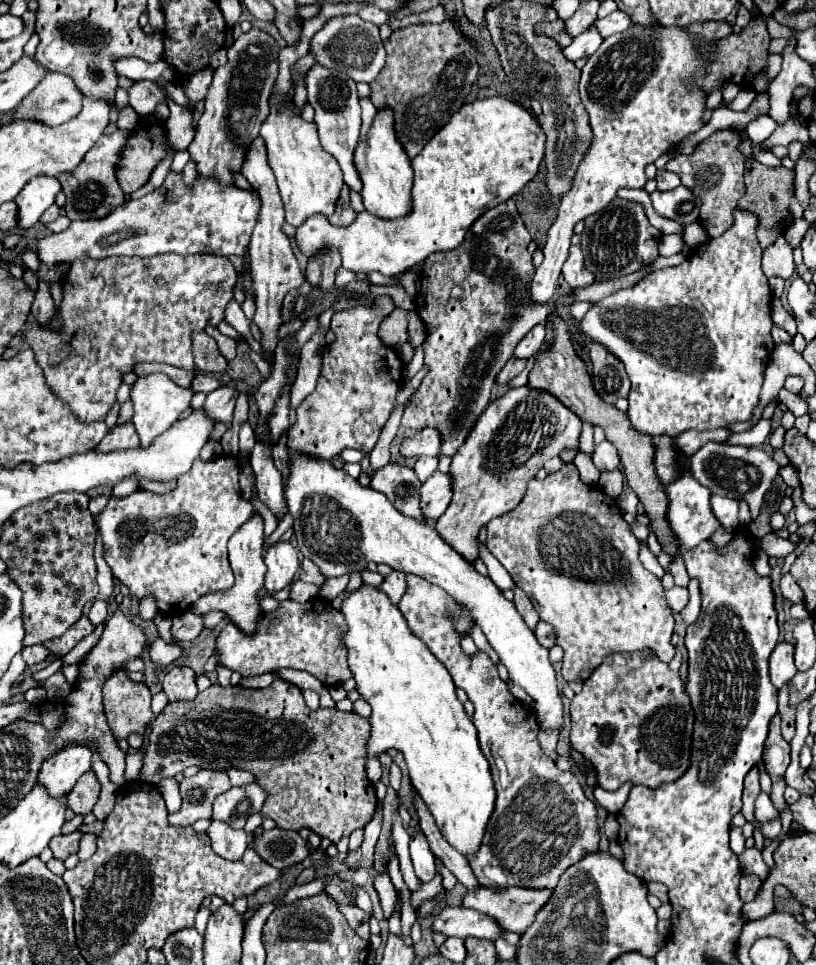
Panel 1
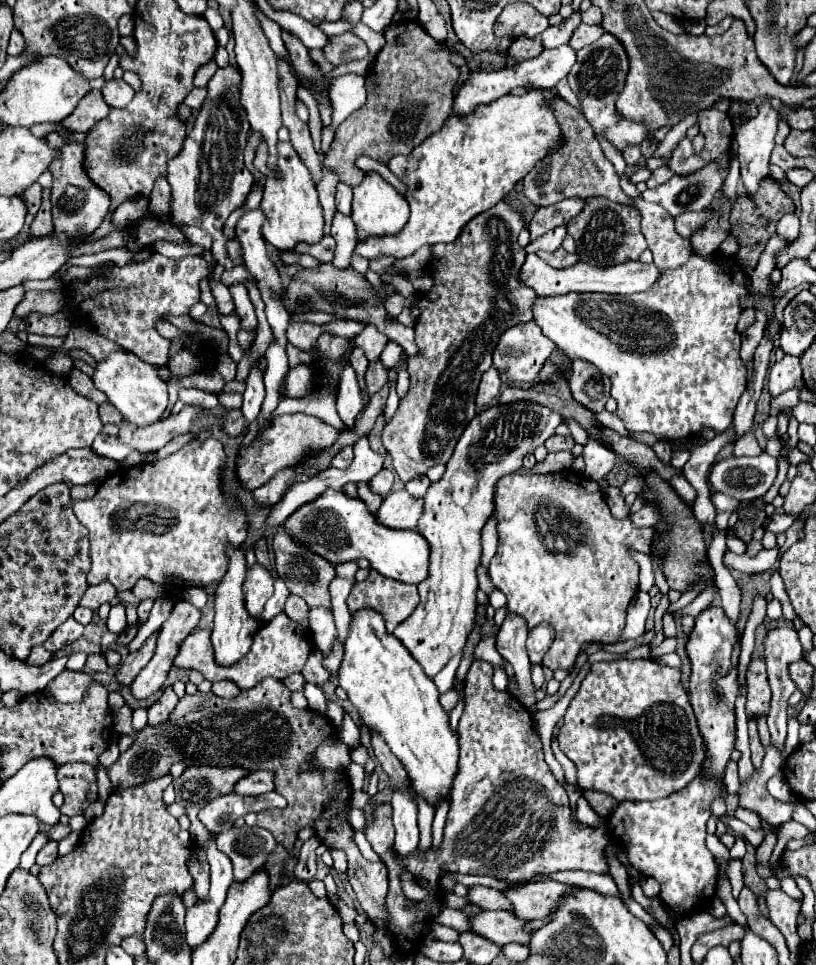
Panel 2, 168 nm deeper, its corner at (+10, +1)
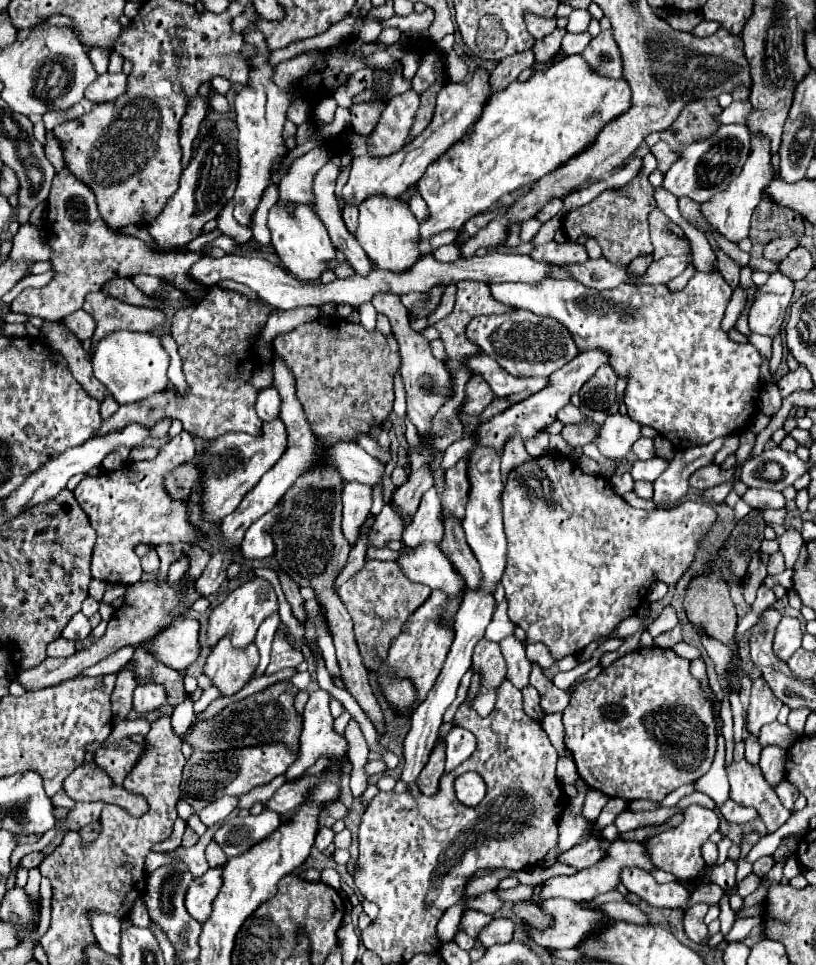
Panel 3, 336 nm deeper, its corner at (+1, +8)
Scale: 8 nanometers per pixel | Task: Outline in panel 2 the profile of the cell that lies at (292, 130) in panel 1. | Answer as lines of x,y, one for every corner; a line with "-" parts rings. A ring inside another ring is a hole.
279,142
277,144
277,150
279,150
277,172
281,172
283,176
281,178
273,176
265,166
265,160
267,160
265,150
267,148
261,144
253,160
255,168
267,176
267,182
263,188
263,202
261,202
261,210
265,212
265,224
261,228
261,236
279,250
295,250
299,242
317,244
323,238
323,212
317,200
317,188
311,182
309,170
303,166
291,142

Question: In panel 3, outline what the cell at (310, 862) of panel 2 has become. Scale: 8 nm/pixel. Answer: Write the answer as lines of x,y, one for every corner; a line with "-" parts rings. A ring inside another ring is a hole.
322,827
318,831
318,835
316,835
316,849
318,851
326,851
330,847
332,839
334,839
334,831
330,827

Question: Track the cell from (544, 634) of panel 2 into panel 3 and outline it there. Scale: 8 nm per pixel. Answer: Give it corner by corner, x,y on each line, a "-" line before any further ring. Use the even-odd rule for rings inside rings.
530,643
530,645
526,645
526,657
530,661
538,663
542,669
554,665
554,659
550,657
550,651
548,651
548,647
544,643

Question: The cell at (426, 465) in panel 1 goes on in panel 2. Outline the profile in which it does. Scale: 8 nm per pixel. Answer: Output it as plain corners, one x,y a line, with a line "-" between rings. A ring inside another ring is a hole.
417,476
417,478
413,478
413,480
409,480
407,484
405,484
405,490
413,496
413,498
423,498
425,496
425,492
427,492
427,488
429,488
429,478
427,476

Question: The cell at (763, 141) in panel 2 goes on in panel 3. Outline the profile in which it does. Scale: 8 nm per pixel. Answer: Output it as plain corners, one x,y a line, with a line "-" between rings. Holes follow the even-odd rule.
750,133
750,155
748,161
742,169
742,173
738,175
738,179
734,179
730,183
730,187
722,193
718,193
712,201
702,203
702,213
706,215
706,219
724,235
728,237
732,243
748,237
748,227
750,227
750,217
758,205
758,201
762,199
762,191
764,187
774,179
776,169
772,167
772,153
770,153
770,139
764,133

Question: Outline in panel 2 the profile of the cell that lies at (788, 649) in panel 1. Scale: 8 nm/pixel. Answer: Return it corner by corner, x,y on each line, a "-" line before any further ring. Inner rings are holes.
763,658
751,660
747,668
747,716
749,720
767,716
769,700
771,700
771,690
769,690
767,672
765,672
765,660

